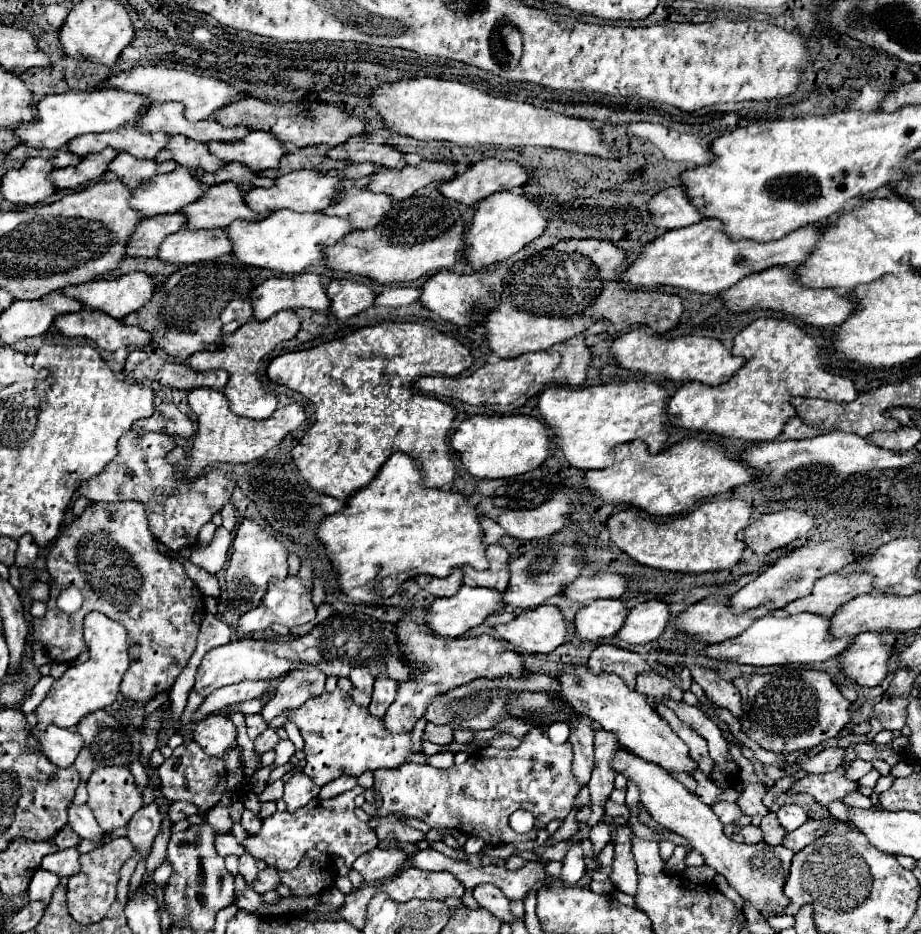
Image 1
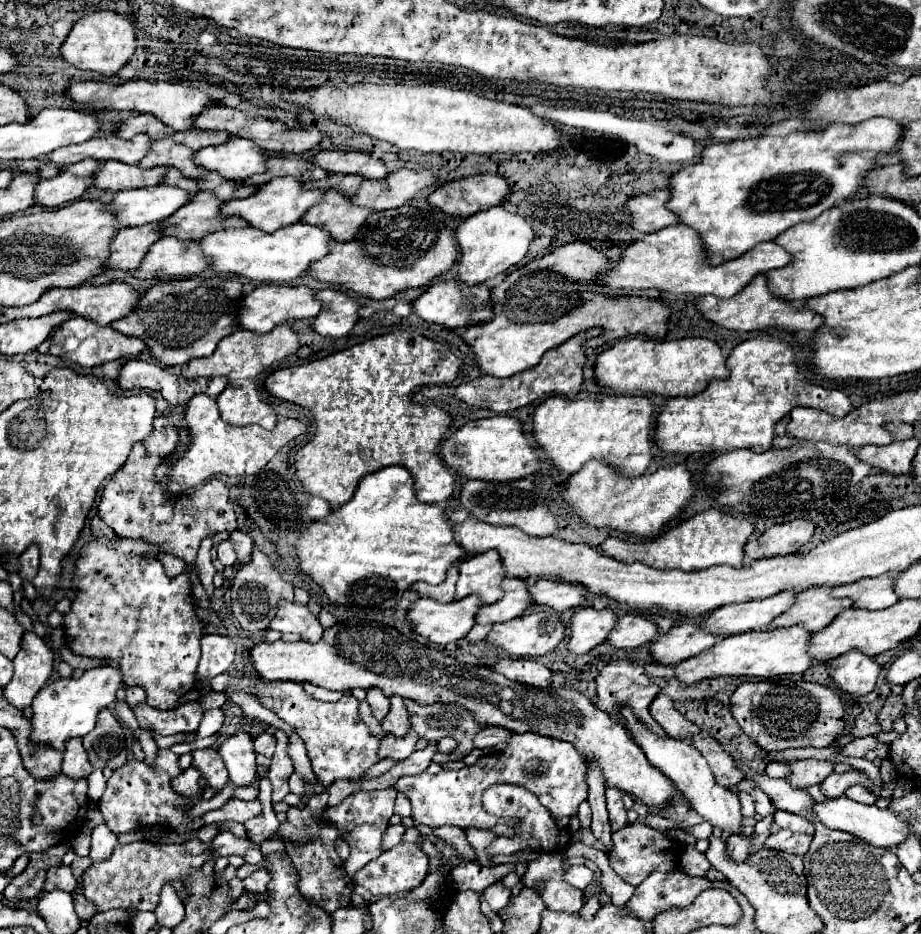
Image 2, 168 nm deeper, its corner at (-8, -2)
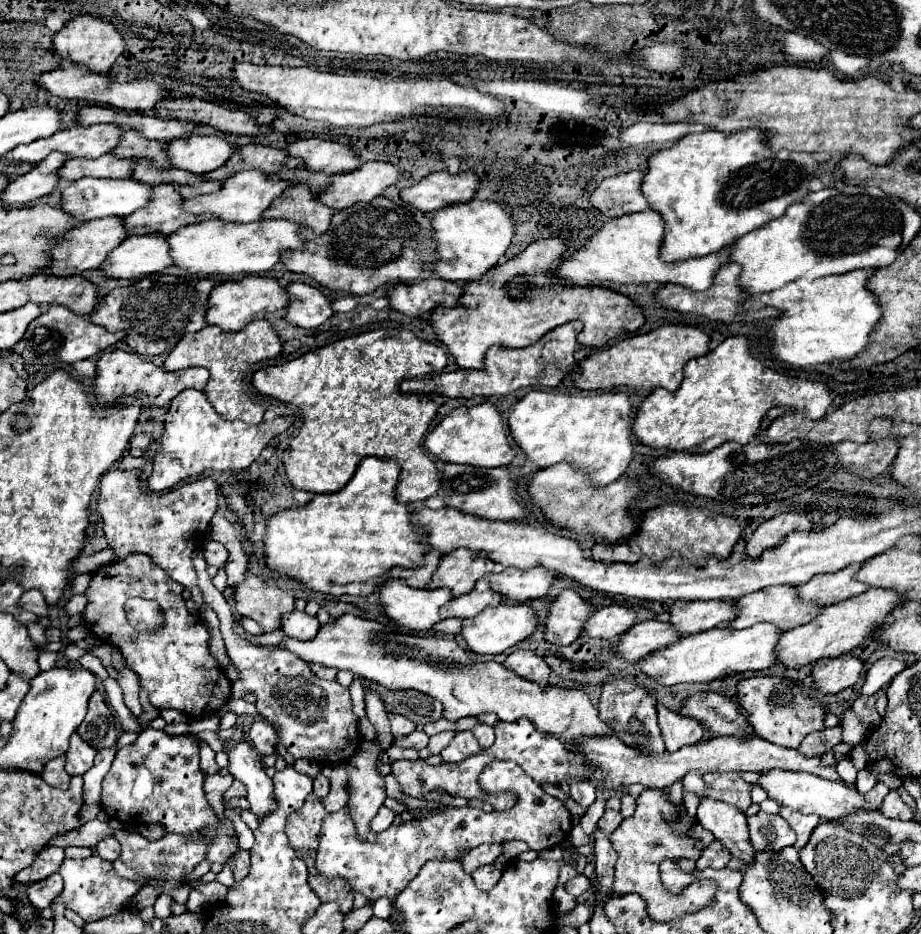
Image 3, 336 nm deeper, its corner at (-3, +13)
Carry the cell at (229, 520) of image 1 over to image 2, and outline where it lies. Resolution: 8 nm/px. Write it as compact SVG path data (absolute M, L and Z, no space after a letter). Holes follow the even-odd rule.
M233 530L229 540L235 544L235 552L237 552L237 560L239 562L247 562L249 556L251 556L251 550L253 550L253 540L249 534L241 532L241 530Z

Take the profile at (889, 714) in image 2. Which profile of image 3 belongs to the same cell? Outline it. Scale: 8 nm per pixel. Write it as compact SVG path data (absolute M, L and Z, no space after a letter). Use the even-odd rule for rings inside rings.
M860 695L860 697L852 703L854 713L860 717L862 725L864 725L868 731L876 729L876 727L880 725L880 721L882 721L882 717L878 715L878 711L876 711L874 705L876 705L876 695L872 695L872 697Z

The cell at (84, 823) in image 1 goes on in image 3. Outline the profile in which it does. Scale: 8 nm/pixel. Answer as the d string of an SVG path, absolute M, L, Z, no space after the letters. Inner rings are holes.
M106 837L106 839L102 839L102 841L96 845L96 851L98 851L98 855L100 855L102 859L106 859L106 861L116 861L116 857L118 857L118 853L120 853L120 843L118 843L118 839L114 839L114 837Z

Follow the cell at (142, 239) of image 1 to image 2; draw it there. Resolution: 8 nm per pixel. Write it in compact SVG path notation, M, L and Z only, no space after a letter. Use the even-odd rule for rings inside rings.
M135 226L119 230L111 242L111 256L107 268L121 268L121 270L139 268L151 244L155 244L163 236L165 234L155 226Z

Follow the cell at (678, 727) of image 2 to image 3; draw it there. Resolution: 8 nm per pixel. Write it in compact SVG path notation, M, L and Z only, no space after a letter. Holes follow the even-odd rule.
M664 705L658 707L658 725L662 729L662 737L668 751L680 749L682 745L696 745L704 739L704 727L690 717L680 717L678 713L666 709Z

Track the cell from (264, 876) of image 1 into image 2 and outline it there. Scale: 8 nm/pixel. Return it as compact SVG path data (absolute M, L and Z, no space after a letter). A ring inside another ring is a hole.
M259 868L259 870L255 870L251 876L247 876L247 878L243 880L243 884L245 884L245 890L255 892L255 894L261 894L261 892L267 890L269 880L271 880L271 874L269 874L265 868Z

